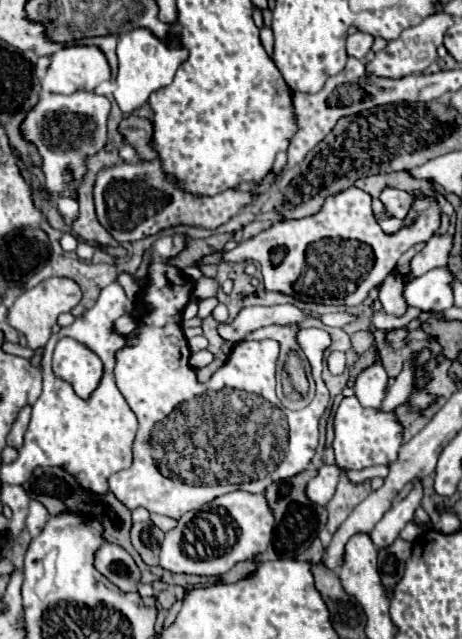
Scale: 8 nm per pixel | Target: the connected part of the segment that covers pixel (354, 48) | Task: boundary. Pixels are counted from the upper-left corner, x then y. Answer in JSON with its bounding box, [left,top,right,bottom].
[346,33,374,59]

